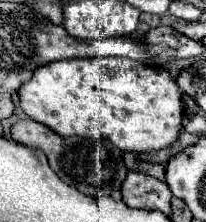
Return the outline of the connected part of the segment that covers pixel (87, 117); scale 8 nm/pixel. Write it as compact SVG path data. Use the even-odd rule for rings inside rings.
M76 58L76 60L60 60L60 62L52 62L48 66L40 66L40 70L36 70L36 74L32 76L32 80L28 80L22 88L20 88L20 106L22 110L26 112L28 118L48 126L50 130L54 130L56 134L64 136L64 138L70 138L70 136L82 136L82 138L94 138L94 140L100 140L100 138L106 138L110 140L116 148L120 150L130 150L134 154L146 154L146 152L154 152L154 150L160 150L160 148L166 148L166 146L172 146L180 132L182 132L182 120L184 120L184 102L182 102L182 92L176 84L176 80L170 76L170 72L162 66L144 66L140 60L130 60L130 58Z

